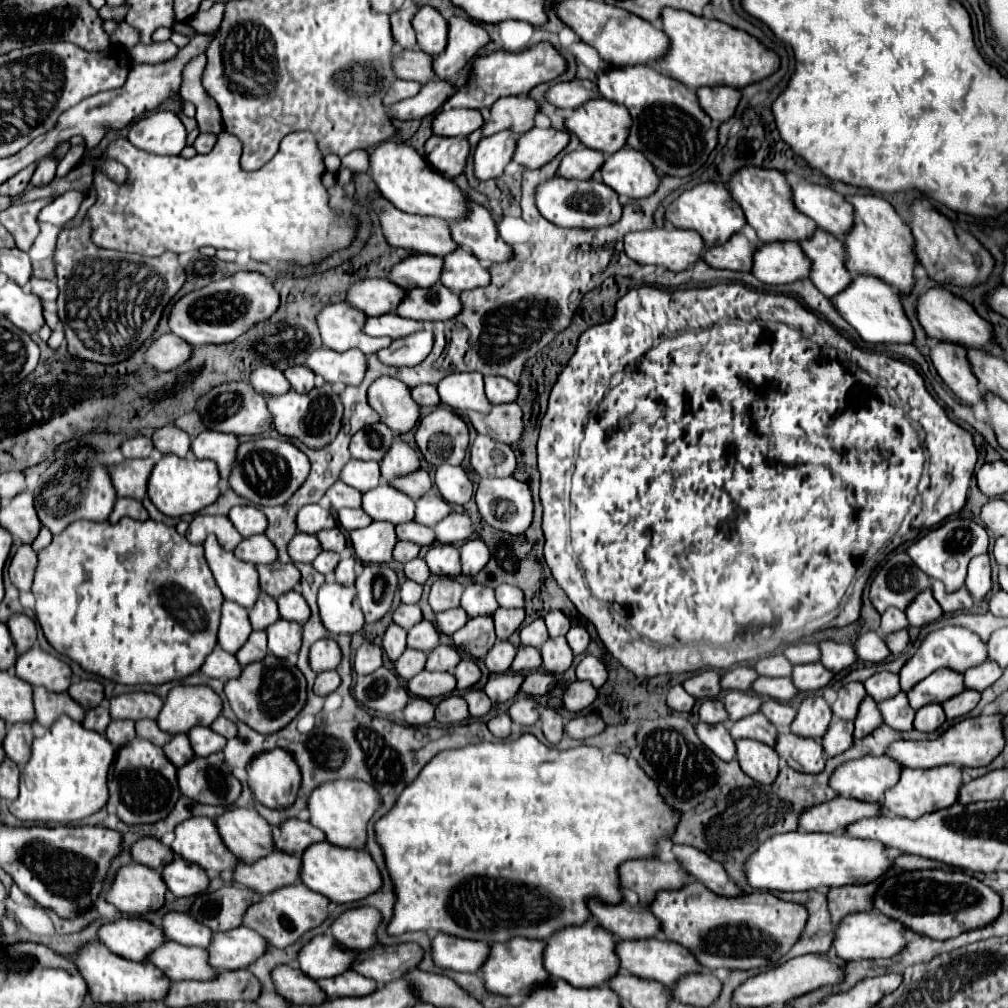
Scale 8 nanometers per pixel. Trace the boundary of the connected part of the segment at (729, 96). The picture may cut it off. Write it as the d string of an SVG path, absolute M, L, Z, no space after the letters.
M705 86L697 90L697 100L703 112L715 122L725 122L733 116L741 94L731 86Z

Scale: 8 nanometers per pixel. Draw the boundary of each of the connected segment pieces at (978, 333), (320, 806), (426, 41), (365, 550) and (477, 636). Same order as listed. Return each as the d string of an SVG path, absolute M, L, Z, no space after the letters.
M937 286L937 288L929 288L925 290L919 298L917 298L917 320L923 326L923 330L927 332L927 336L937 338L937 340L949 340L949 342L957 342L965 348L983 348L989 350L991 340L991 326L989 322L985 322L983 318L977 316L977 312L971 308L971 304L967 304L965 300L953 296L947 288Z
M337 780L337 782L323 782L317 786L309 800L307 800L307 810L309 810L309 824L317 826L319 830L325 832L327 842L341 846L341 848L363 848L367 834L365 826L367 820L373 816L373 812L379 808L381 798L377 790L359 780Z
M423 6L411 20L417 34L417 44L423 52L433 58L439 56L447 46L447 20L431 6Z
M371 522L365 528L349 532L355 554L363 562L389 562L393 546L397 542L395 526L391 522Z
M469 618L463 628L459 628L453 636L455 648L471 654L473 658L483 658L491 646L495 644L495 630L493 630L493 618Z

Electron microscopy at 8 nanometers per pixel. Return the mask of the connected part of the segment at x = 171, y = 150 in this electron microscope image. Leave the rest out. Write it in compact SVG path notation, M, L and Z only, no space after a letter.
M165 110L145 116L131 124L129 142L145 152L153 154L179 154L185 148L187 130L181 120Z

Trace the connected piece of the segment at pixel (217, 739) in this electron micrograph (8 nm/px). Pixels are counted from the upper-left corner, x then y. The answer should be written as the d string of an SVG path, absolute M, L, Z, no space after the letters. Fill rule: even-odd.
M193 726L189 732L189 742L191 742L191 748L195 750L195 756L209 756L213 752L219 752L223 750L225 746L225 738L221 734L215 734L211 728L207 726Z

